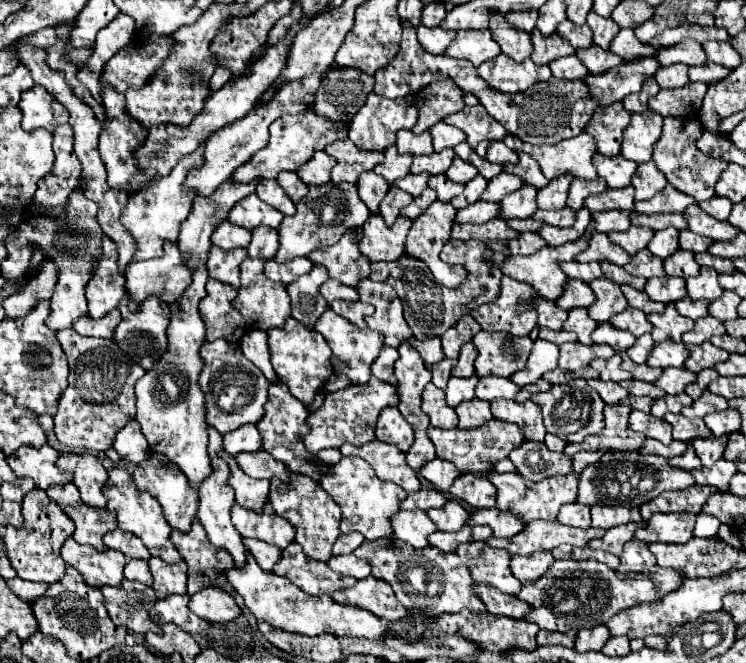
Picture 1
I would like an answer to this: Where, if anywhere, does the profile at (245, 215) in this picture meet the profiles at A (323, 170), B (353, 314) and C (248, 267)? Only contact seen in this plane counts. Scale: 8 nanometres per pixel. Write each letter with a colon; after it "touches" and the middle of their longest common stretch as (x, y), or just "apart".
A: apart
B: apart
C: apart

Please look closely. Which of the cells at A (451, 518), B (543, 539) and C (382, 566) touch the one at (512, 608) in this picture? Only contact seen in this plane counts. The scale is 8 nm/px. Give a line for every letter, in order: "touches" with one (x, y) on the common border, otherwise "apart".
A: apart
B: apart
C: touches (478, 596)

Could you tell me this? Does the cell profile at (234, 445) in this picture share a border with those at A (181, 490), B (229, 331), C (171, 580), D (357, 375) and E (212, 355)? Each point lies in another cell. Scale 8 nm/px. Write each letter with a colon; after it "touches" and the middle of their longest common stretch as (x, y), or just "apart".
A: apart
B: apart
C: apart
D: apart
E: touches (238, 428)

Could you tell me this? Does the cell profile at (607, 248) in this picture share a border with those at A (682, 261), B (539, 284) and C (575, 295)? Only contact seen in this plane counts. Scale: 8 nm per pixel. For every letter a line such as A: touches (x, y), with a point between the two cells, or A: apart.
A: apart
B: touches (587, 244)
C: apart

